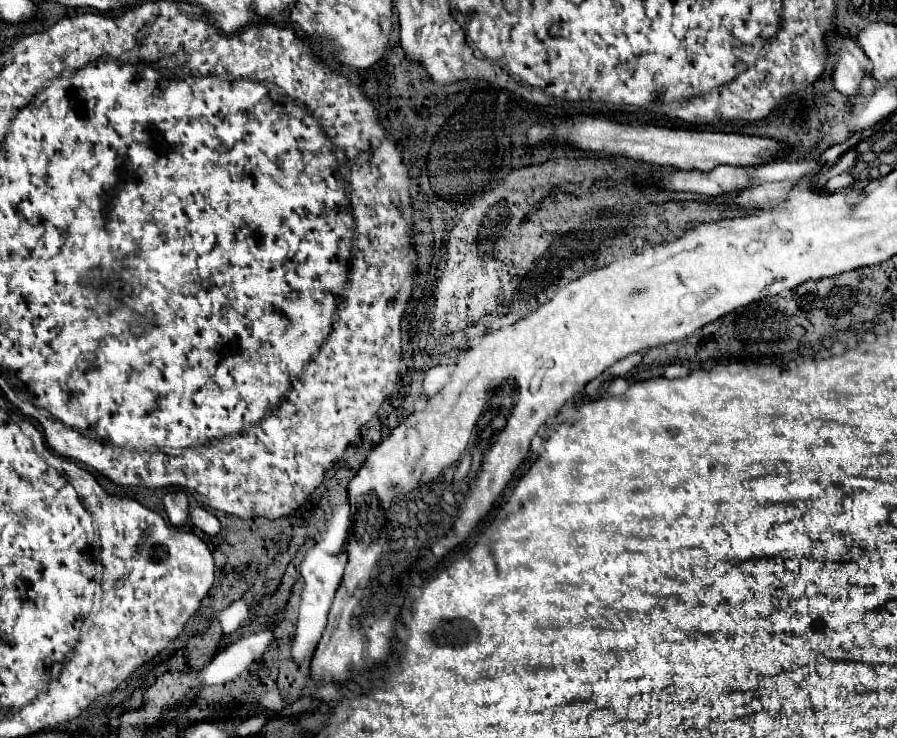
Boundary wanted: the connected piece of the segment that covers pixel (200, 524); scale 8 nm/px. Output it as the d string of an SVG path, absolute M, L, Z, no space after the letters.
M192 508L192 512L190 512L190 520L192 520L192 524L196 526L196 528L200 528L204 534L208 534L208 536L218 536L218 532L220 532L220 524L218 524L218 518L212 514L212 512L208 512L208 510L204 510L204 508Z

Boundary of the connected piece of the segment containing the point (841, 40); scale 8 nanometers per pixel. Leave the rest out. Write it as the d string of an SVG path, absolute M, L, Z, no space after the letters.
M836 36L836 56L838 64L834 70L834 88L852 98L858 94L860 82L866 74L870 74L870 60L864 50L848 36Z

